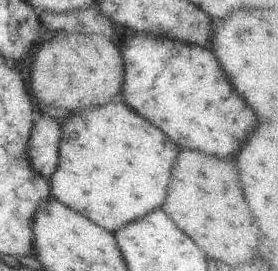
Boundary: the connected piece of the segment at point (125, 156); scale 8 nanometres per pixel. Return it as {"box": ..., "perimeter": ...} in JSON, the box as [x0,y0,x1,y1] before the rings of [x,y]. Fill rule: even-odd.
{"box":[48,94,177,233],"perimeter":[[[119,94],[103,106],[86,106],[59,122],[62,128],[58,148],[59,164],[48,179],[51,194],[59,202],[112,233],[132,220],[143,218],[144,214],[163,204],[177,150],[159,128],[135,114]]]}

